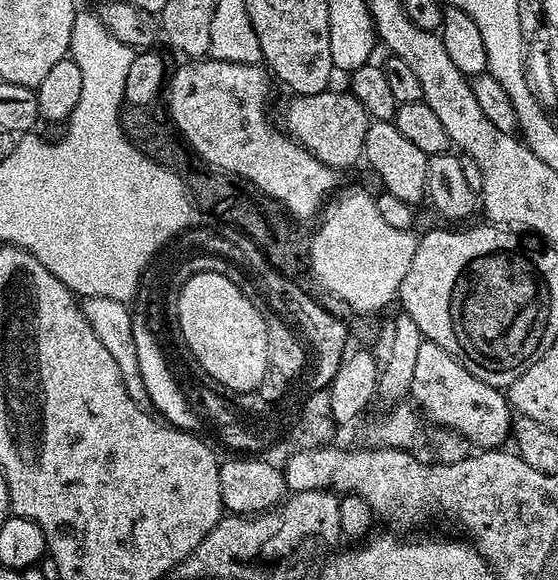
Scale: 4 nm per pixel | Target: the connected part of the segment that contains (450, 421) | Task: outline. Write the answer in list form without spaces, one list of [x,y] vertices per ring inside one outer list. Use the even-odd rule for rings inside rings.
[[[423,339],[417,351],[417,361],[413,370],[409,391],[414,396],[413,403],[423,417],[431,420],[431,425],[450,429],[463,437],[470,446],[478,450],[498,450],[511,439],[512,415],[510,404],[503,393],[491,384],[480,382],[456,358],[448,354],[436,342]]]

